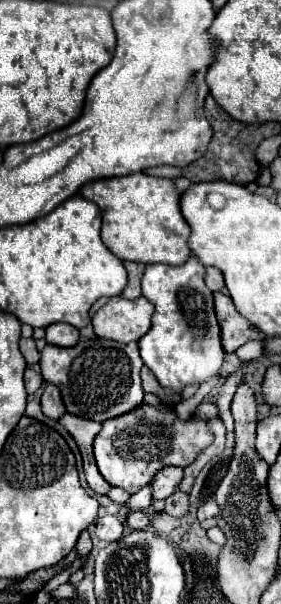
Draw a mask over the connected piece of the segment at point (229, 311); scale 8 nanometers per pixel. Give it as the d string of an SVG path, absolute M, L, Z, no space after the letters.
M215 293L215 313L221 327L221 341L225 353L235 353L251 339L263 339L263 333L259 335L259 329L255 329L255 325L239 315L229 295Z

